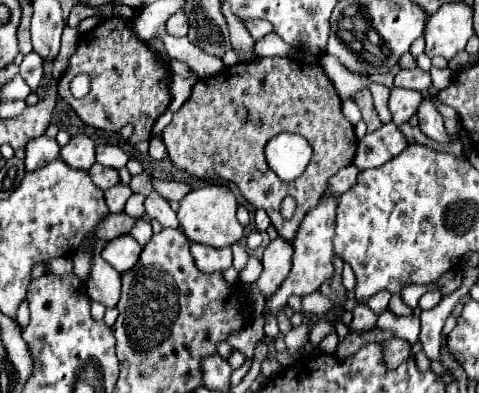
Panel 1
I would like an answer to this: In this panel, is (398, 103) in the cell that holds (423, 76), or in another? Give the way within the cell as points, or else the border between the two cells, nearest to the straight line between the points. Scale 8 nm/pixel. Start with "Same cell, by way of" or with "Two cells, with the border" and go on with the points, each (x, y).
Two cells, with the border (394, 86), (398, 88), (407, 88), (415, 91), (420, 91), (422, 94), (425, 95)

